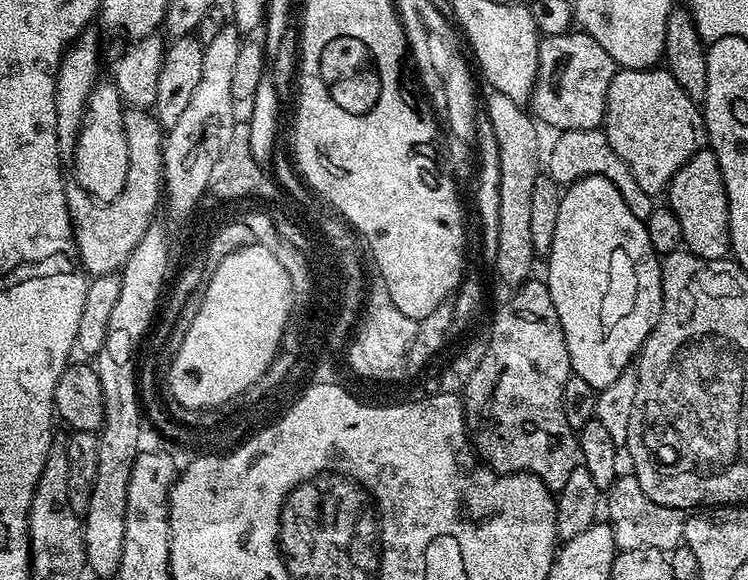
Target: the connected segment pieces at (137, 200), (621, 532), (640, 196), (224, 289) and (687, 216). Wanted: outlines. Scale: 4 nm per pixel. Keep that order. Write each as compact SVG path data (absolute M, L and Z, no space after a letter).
M144 110L124 112L125 134L129 144L129 169L126 172L125 188L120 196L108 203L99 203L88 195L75 178L64 181L68 213L72 219L72 237L76 239L76 255L80 258L80 267L89 277L105 276L111 272L119 273L130 258L134 246L142 242L142 234L157 219L156 207L162 204L162 177L164 175L164 149L162 147L162 129L155 115Z
M635 474L617 475L606 492L606 523L612 528L614 542L621 552L626 550L658 550L670 554L684 544L685 513L678 508L662 506L642 490Z
M591 128L590 130L570 130L569 132L560 132L557 140L552 144L552 153L546 156L546 174L553 182L561 186L567 186L584 176L601 176L610 178L614 186L618 186L618 194L630 206L630 214L634 218L645 221L654 207L654 198L638 186L638 181L634 174L630 174L630 166L618 158L614 146L610 146L607 136L600 128Z
M257 243L234 250L211 269L202 288L202 306L198 306L198 314L170 366L166 381L167 391L179 407L185 410L207 410L211 404L216 404L216 400L228 400L232 392L240 392L240 388L248 385L248 380L256 380L256 376L260 376L264 364L270 362L272 348L276 348L280 325L286 322L286 276L282 270L282 262L278 262L278 258L274 258L274 254L266 250L266 246Z
M705 146L674 174L666 189L667 207L671 208L678 226L682 226L683 247L698 258L722 260L729 255L732 247L730 238L730 210L726 198L726 186L718 158L711 147Z

